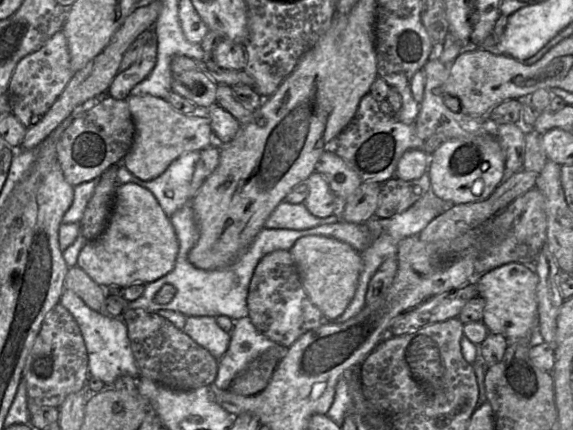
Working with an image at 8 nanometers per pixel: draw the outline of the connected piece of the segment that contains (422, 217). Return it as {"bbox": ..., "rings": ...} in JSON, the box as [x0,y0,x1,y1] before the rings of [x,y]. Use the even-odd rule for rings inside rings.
{"bbox":[332,189,454,323],"rings":[[[430,189],[421,199],[401,214],[394,215],[387,219],[375,217],[369,219],[365,224],[371,232],[373,239],[369,247],[360,253],[363,267],[354,297],[346,310],[338,318],[332,320],[332,322],[343,323],[356,316],[366,305],[365,296],[371,278],[385,260],[391,257],[397,257],[399,242],[404,238],[417,236],[433,219],[451,209],[453,206],[454,204],[452,202],[439,198]]]}

